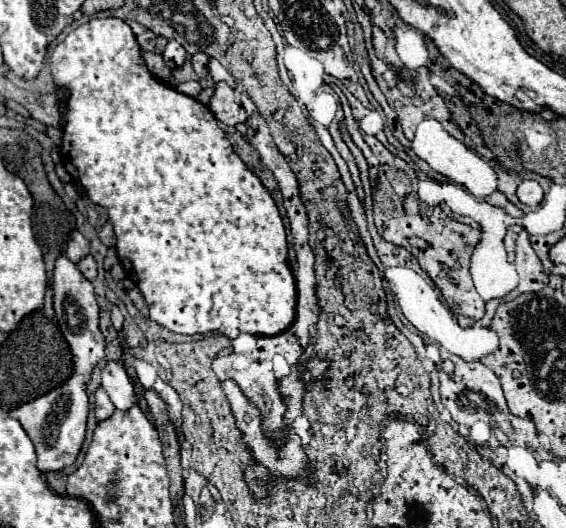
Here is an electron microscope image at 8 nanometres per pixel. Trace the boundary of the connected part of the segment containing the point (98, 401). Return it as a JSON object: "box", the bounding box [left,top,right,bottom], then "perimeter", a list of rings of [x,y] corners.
{"box":[95,388,115,422],"perimeter":[[[99,388],[97,394],[95,394],[95,416],[97,416],[97,420],[99,420],[99,422],[101,422],[101,420],[107,420],[113,412],[115,412],[115,406],[113,406],[111,400],[107,398],[105,390]]]}

